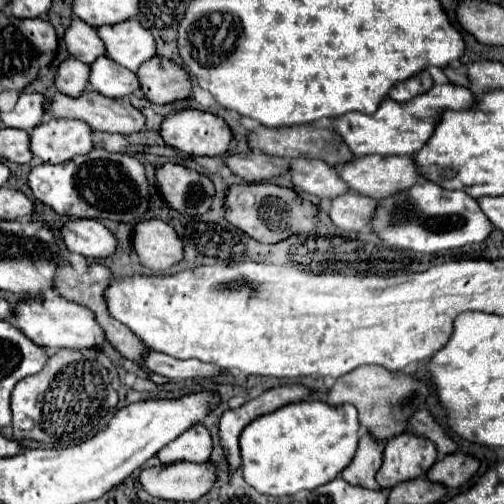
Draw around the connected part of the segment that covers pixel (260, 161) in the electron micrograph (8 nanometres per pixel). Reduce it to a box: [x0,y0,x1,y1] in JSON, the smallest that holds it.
[223,152,287,182]

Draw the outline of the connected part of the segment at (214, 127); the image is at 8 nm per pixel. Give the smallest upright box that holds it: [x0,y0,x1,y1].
[159,108,231,156]

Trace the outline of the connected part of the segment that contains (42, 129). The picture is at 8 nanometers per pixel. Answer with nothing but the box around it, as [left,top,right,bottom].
[31,118,93,164]

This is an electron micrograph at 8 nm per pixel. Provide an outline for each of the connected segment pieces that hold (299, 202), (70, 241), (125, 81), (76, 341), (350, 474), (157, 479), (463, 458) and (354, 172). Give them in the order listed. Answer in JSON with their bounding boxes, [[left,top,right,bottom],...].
[[225,182,317,244],[61,218,117,258],[89,56,139,98],[13,296,105,348],[341,432,385,490],[139,462,217,502],[427,452,481,488],[337,156,421,200]]

